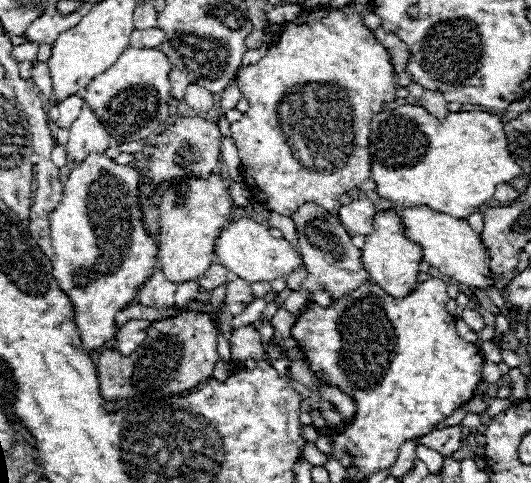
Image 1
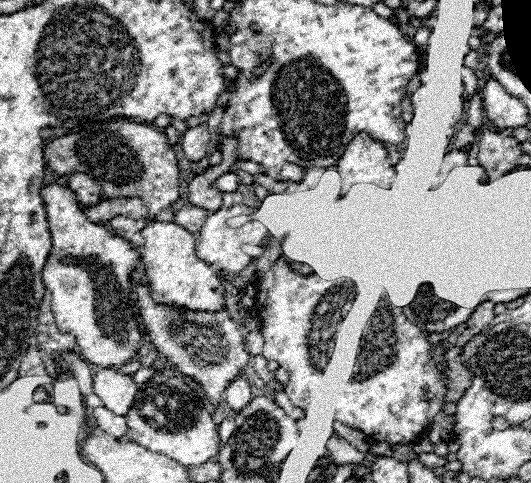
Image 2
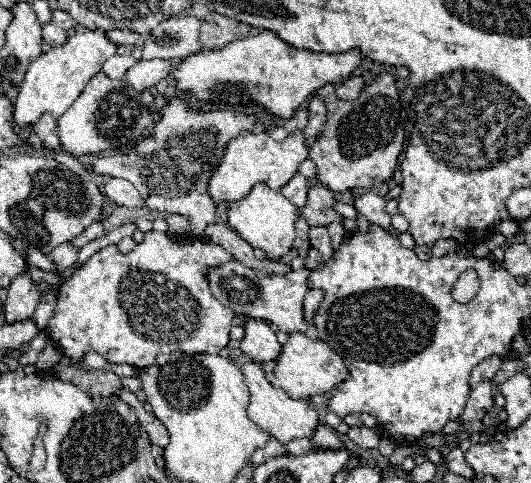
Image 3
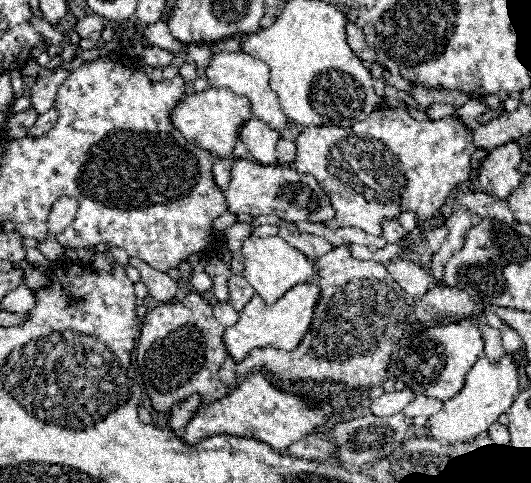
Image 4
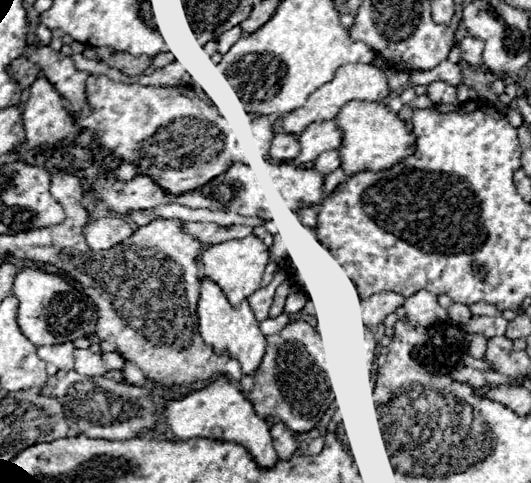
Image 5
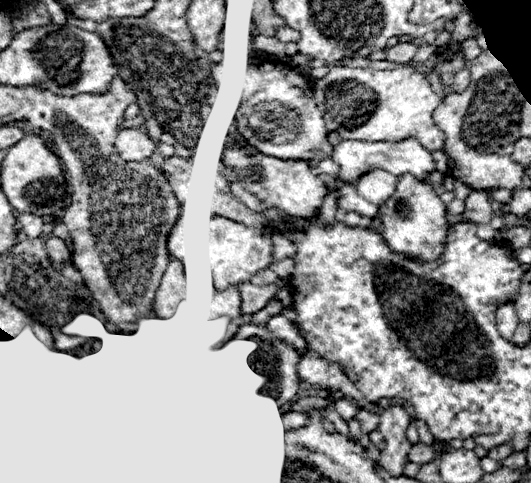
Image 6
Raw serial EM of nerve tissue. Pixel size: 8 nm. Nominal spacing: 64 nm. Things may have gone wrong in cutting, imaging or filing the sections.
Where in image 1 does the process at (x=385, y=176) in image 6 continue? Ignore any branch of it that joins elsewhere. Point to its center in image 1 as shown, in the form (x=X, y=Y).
(x=357, y=218)

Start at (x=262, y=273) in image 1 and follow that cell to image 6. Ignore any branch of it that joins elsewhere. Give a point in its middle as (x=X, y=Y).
(x=230, y=252)

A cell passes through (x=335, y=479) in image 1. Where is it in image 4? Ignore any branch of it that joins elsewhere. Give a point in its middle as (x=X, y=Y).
(x=11, y=245)

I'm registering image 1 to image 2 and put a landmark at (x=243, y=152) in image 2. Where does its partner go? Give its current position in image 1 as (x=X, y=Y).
(x=286, y=324)

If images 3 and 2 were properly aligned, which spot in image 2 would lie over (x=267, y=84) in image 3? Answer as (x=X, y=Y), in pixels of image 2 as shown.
(x=95, y=267)

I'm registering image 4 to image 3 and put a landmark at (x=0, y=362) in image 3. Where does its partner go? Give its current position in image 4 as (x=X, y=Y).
(x=521, y=100)

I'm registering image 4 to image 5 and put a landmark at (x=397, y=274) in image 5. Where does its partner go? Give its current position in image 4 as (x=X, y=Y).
(x=144, y=243)

